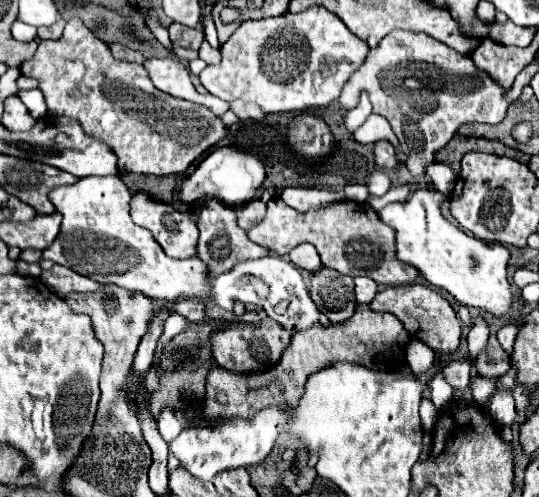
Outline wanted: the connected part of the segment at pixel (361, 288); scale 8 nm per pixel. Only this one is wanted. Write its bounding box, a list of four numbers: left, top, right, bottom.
[354,278,378,304]

